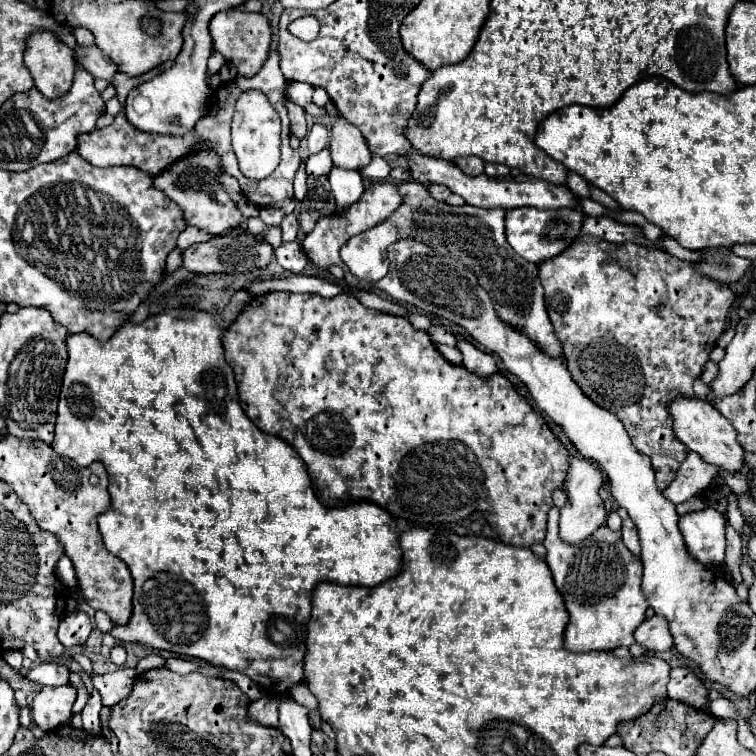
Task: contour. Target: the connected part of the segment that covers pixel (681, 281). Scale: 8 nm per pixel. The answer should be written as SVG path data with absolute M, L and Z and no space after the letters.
M587 238L575 240L575 244L571 244L571 248L567 248L567 252L561 252L561 256L553 256L551 260L545 260L543 264L539 264L539 280L541 280L543 288L545 288L547 312L549 312L551 324L555 328L555 336L563 344L563 358L565 358L565 364L567 364L573 380L581 386L581 390L597 406L613 412L623 422L625 430L629 432L629 436L633 440L633 446L639 452L643 452L645 456L651 458L651 464L653 464L653 470L655 470L655 476L657 476L657 488L665 490L677 478L677 470L679 470L681 462L685 460L685 446L683 446L683 442L677 440L677 436L673 432L671 416L669 416L665 404L671 398L679 396L679 394L691 394L693 392L695 378L703 372L703 366L709 360L709 352L713 350L713 346L717 344L717 338L723 334L723 330L727 326L727 316L729 316L729 310L733 306L735 294L727 286L721 286L721 284L715 284L715 282L711 282L707 278L701 278L701 274L689 262L683 262L683 260L679 260L679 258L667 254L667 252L651 250L651 248L639 246L635 242L617 246L617 244L599 240L599 242L589 244Z

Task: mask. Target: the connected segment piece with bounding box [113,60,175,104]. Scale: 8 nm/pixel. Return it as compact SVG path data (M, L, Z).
M169 60L169 62L165 62L165 64L157 66L157 68L153 68L153 70L145 72L145 74L141 74L141 76L135 76L135 78L133 78L133 76L127 76L127 74L123 74L123 72L119 72L119 74L113 78L113 86L117 88L117 96L119 96L121 104L125 102L127 94L131 92L131 88L135 88L135 86L139 86L139 84L143 84L143 82L147 82L147 80L155 78L157 74L161 74L161 72L169 70L173 64L175 64L175 60Z

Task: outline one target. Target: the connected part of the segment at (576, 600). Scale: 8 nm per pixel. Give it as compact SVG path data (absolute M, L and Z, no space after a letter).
M549 510L545 548L553 572L557 590L565 600L569 612L569 624L565 628L563 646L571 652L589 652L589 650L613 650L617 646L631 646L635 628L645 620L649 608L641 592L641 560L633 556L621 540L621 532L611 532L607 526L601 526L591 538L581 544L567 544L559 538L557 530L559 510Z

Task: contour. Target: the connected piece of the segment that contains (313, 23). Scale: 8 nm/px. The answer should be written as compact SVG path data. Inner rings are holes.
M305 16L305 18L297 18L289 24L289 32L295 34L297 38L305 38L305 40L313 40L319 34L319 22L313 16Z

